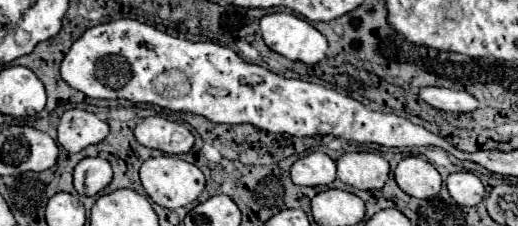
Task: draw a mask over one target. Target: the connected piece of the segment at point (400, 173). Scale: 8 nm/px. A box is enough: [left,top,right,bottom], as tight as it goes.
[395,157,443,199]

